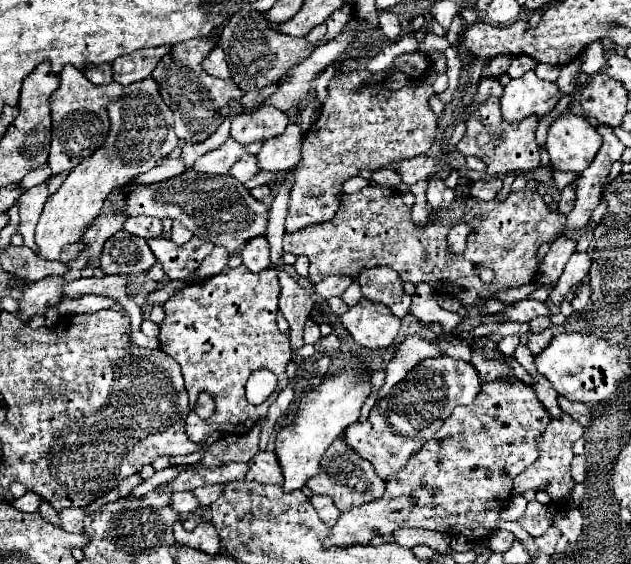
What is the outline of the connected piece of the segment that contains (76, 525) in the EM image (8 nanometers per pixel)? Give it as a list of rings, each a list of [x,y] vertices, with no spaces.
[[[79,508],[79,510],[61,510],[59,512],[59,520],[61,520],[61,528],[67,530],[67,532],[73,532],[73,534],[81,534],[83,530],[83,516],[89,514],[85,508]]]

